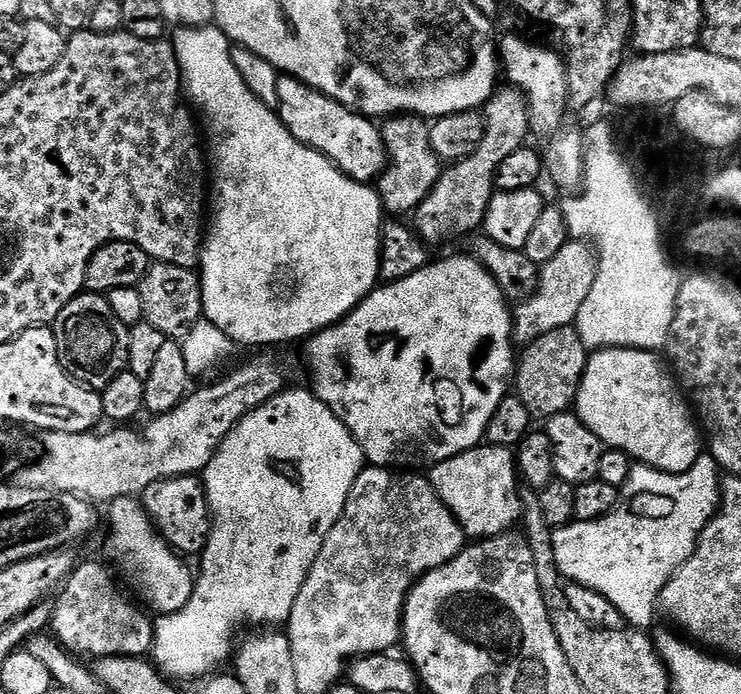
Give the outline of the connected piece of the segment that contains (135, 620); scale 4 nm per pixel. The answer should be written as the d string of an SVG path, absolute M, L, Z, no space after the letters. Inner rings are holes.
M77 563L71 576L62 585L56 608L54 604L51 609L51 635L55 636L67 651L81 657L88 656L84 658L147 657L152 651L152 643L156 637L153 617L125 591L113 569L107 563L104 564Z

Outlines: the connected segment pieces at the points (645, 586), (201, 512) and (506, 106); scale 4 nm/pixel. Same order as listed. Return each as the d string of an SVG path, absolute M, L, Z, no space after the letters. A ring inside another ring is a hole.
M702 454L698 458L698 462L694 462L694 466L690 466L690 470L685 472L663 472L657 468L650 468L647 464L637 463L626 478L623 488L620 489L620 505L613 508L612 511L606 513L600 520L591 520L590 522L582 522L576 520L571 524L565 524L563 528L557 528L552 534L552 549L554 550L554 558L556 564L560 568L561 577L565 581L573 580L576 584L581 584L584 588L589 588L592 592L597 592L600 596L605 596L622 615L625 616L627 623L637 630L651 629L652 619L658 616L658 601L660 592L666 586L666 582L678 570L678 566L682 566L682 562L686 562L686 558L690 558L690 554L694 554L696 543L700 537L700 532L712 520L716 514L717 508L720 506L720 486L722 483L722 472L718 467L716 460L710 454Z
M199 475L174 476L154 482L142 493L142 503L148 509L148 515L152 517L159 533L181 554L188 552L203 553L208 545L208 536L212 532L212 509L208 506L208 495L204 489L203 479Z
M501 87L492 93L482 109L484 141L468 156L449 163L441 171L438 182L432 187L427 198L416 207L414 227L420 239L429 246L448 244L451 240L471 237L484 227L484 219L494 195L494 177L503 159L514 154L527 140L530 121L528 101L516 88Z

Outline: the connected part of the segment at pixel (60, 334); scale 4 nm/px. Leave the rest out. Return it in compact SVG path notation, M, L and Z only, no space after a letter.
M87 290L81 292L65 306L62 314L58 314L54 325L58 346L67 357L64 369L81 384L102 390L127 369L130 358L128 329L129 325L123 324L118 314L110 310L107 295Z

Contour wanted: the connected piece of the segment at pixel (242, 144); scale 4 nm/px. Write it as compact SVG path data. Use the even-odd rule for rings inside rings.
M219 26L177 27L174 33L176 37L171 37L170 43L175 48L176 57L180 63L182 87L191 107L195 109L202 121L202 136L206 141L206 160L210 165L211 179L212 176L216 179L213 184L212 181L210 184L210 223L207 225L206 235L202 241L198 265L204 303L203 319L210 321L218 330L222 330L222 334L233 345L280 346L276 344L288 344L291 340L303 341L343 320L348 313L356 309L357 304L362 303L373 288L377 287L380 280L380 230L382 227L379 191L368 184L359 184L357 180L352 180L335 164L331 164L321 152L298 142L298 138L294 138L294 134L286 130L279 115L269 105L260 101L250 90L250 86L246 86L246 82L242 82L242 74L238 74L238 66L234 66L231 53L234 45Z

